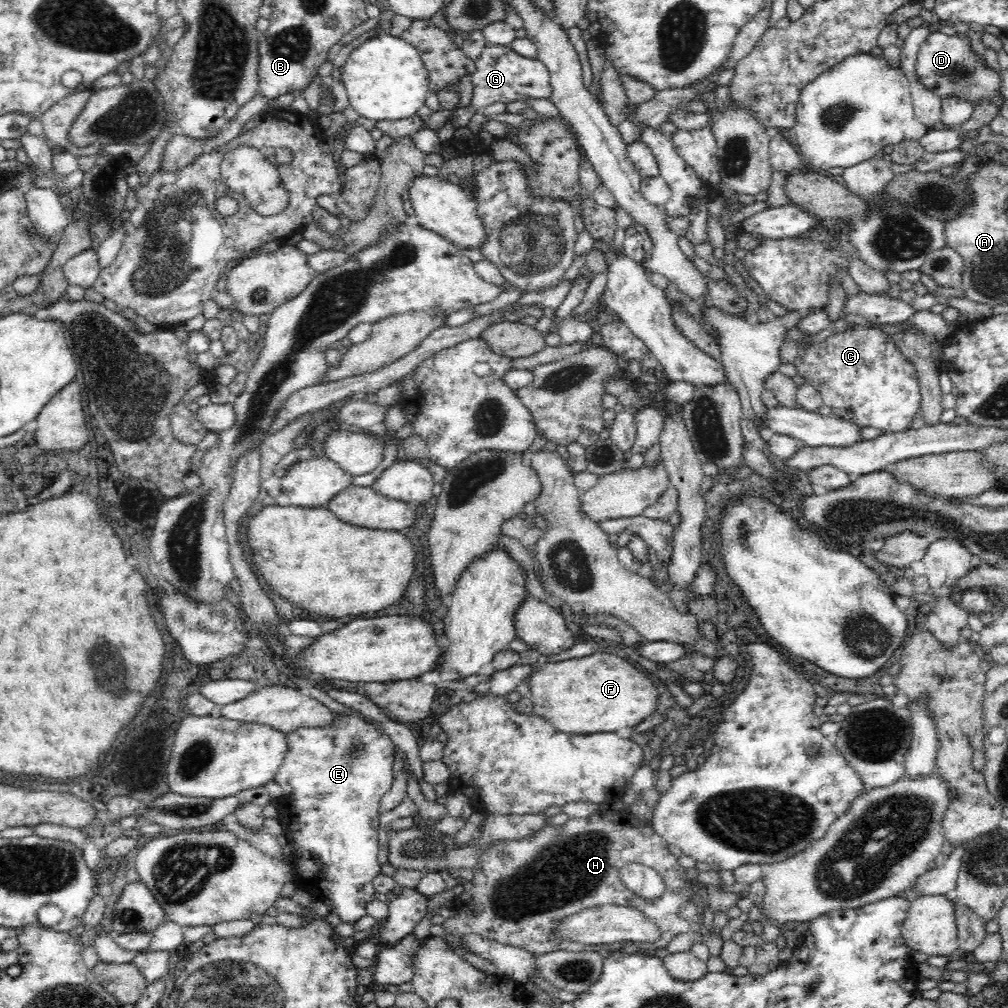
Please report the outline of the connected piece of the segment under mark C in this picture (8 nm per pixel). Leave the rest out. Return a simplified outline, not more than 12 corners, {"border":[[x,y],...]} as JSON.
{"border":[[874,325],[800,347],[791,362],[837,418],[910,430],[918,371]]}

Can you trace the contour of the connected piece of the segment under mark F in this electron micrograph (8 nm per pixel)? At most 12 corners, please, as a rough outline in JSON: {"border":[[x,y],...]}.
{"border":[[613,651],[548,662],[533,713],[568,734],[656,711],[654,682]]}

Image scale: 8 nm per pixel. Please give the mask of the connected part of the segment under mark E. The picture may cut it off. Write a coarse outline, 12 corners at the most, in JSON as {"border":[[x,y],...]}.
{"border":[[362,713],[285,733],[296,890],[342,922],[375,894],[395,744]]}

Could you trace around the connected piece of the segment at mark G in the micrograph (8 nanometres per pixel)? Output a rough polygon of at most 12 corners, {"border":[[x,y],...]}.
{"border":[[511,46],[474,60],[468,122],[494,102],[551,96],[548,67]]}

